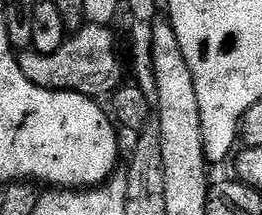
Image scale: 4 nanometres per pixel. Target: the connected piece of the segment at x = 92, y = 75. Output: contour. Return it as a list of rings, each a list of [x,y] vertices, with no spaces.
[[[84,24],[83,28],[74,30],[66,41],[52,53],[23,51],[18,54],[21,71],[37,87],[60,89],[70,93],[80,93],[86,97],[102,98],[119,88],[123,77],[123,65],[119,62],[119,53],[115,50],[115,37],[106,25]]]

